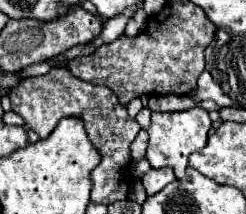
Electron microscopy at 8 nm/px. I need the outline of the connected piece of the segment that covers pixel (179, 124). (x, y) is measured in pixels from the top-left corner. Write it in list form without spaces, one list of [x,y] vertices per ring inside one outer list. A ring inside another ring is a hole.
[[[192,108],[192,110],[182,110],[182,112],[154,112],[152,124],[148,128],[150,140],[148,140],[148,152],[146,152],[146,158],[152,164],[152,168],[170,166],[176,178],[184,178],[188,156],[206,146],[210,124],[212,120],[204,108]]]

